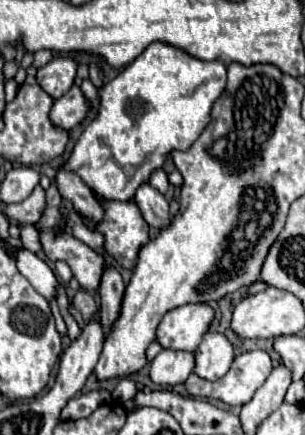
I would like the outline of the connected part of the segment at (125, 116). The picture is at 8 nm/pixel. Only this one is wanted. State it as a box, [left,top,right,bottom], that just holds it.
[64,43,226,201]

